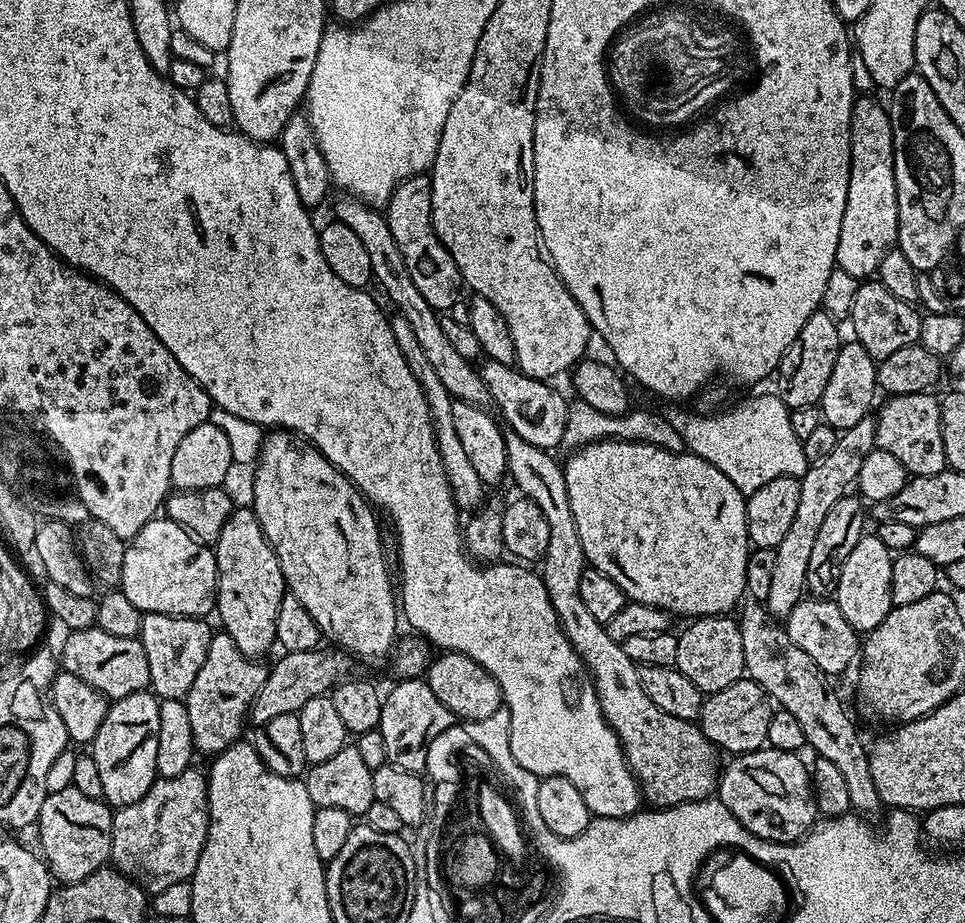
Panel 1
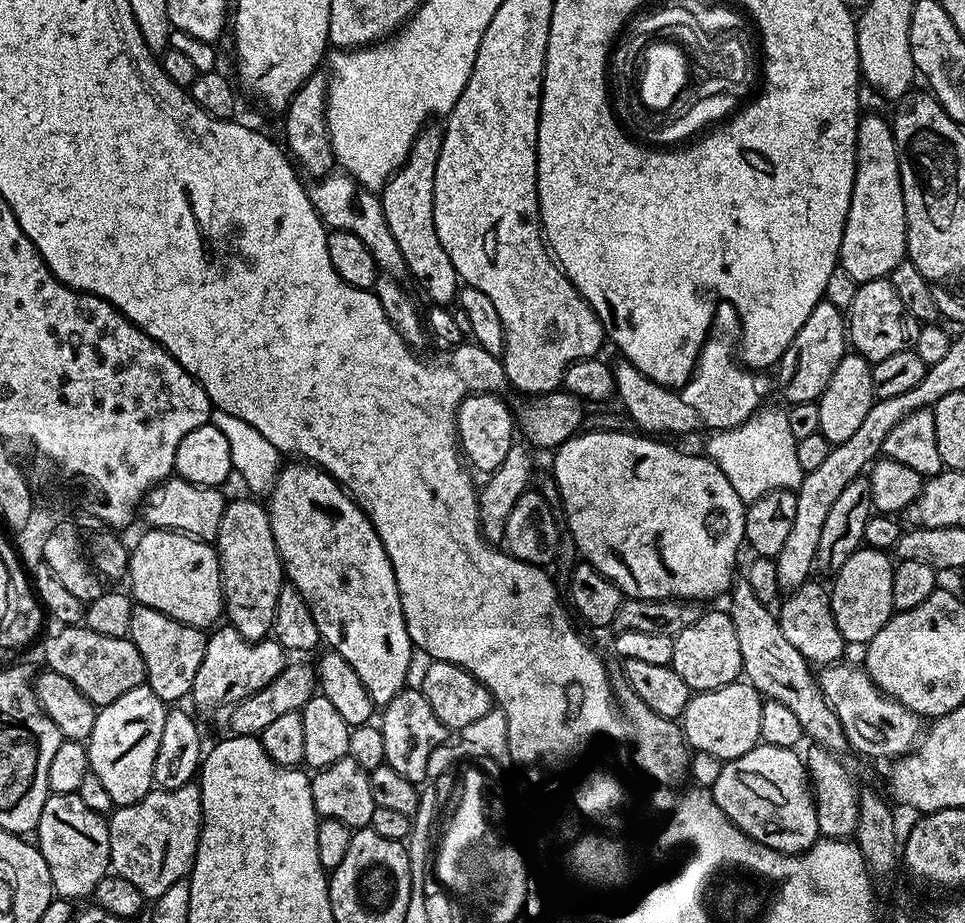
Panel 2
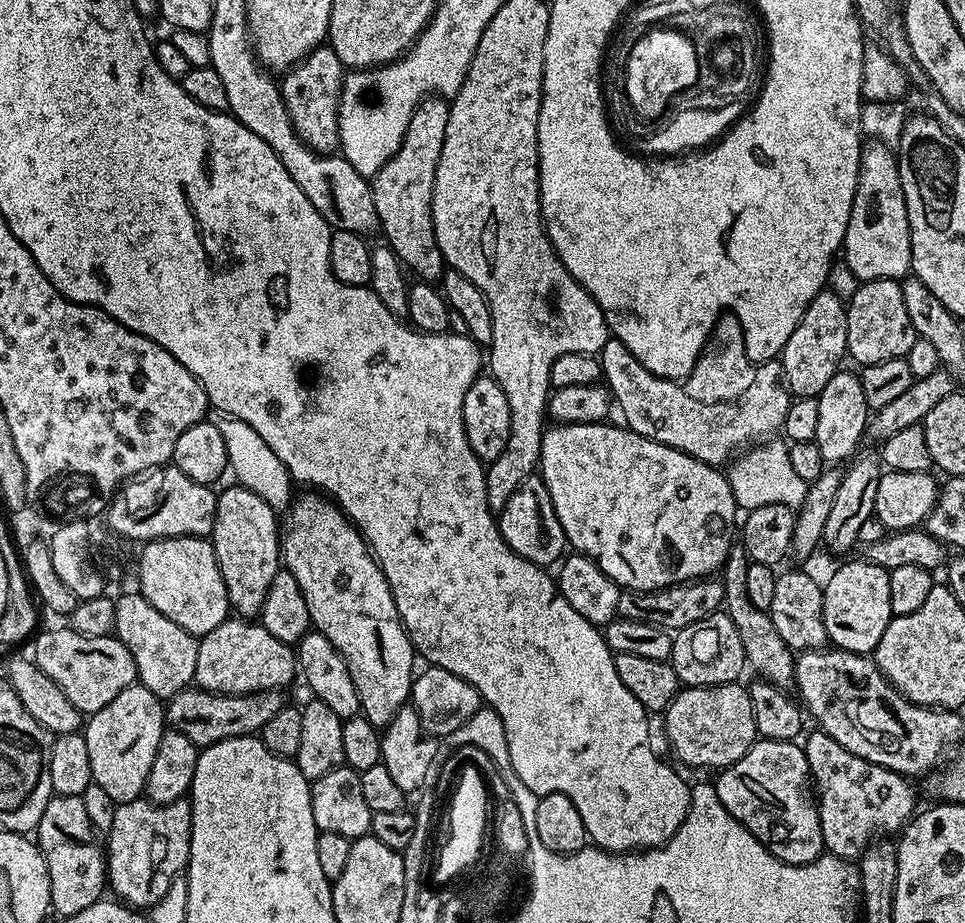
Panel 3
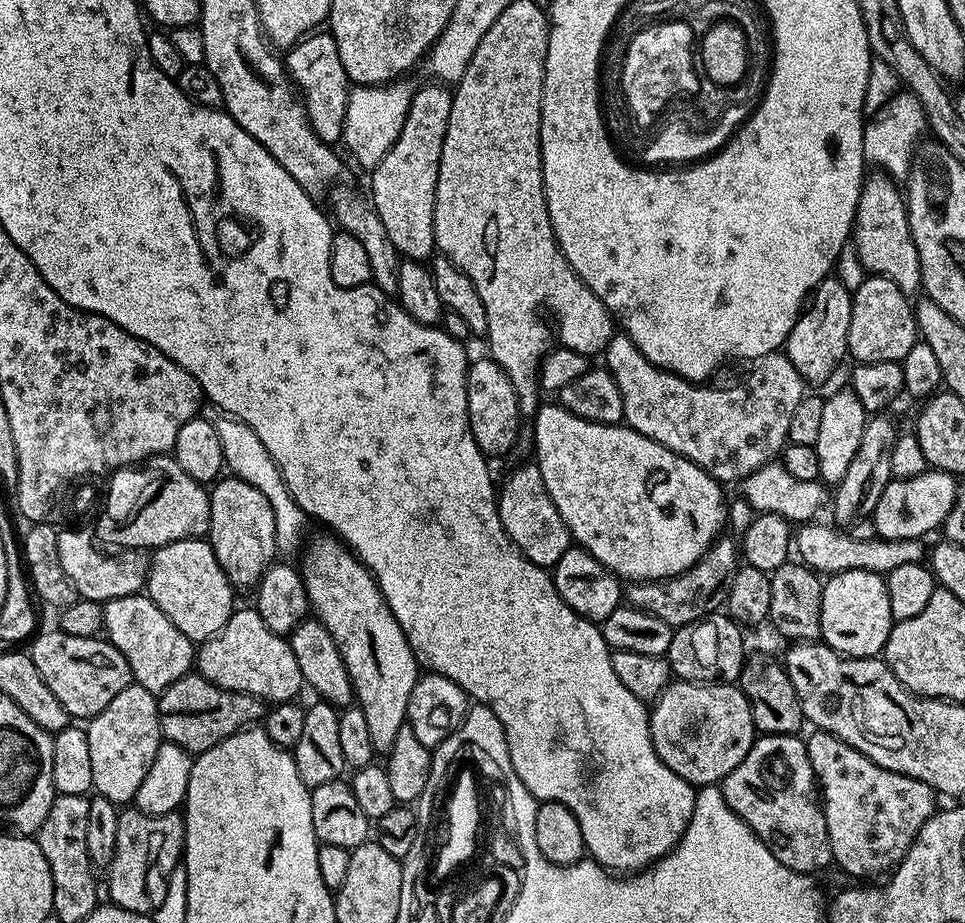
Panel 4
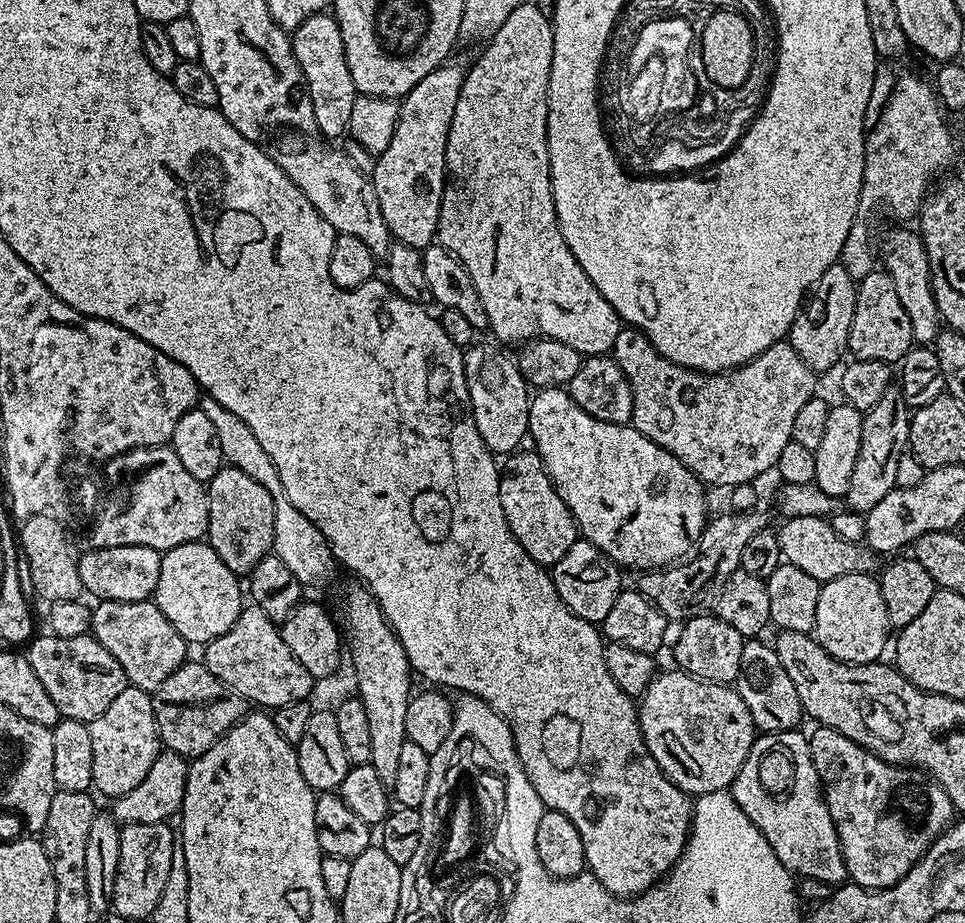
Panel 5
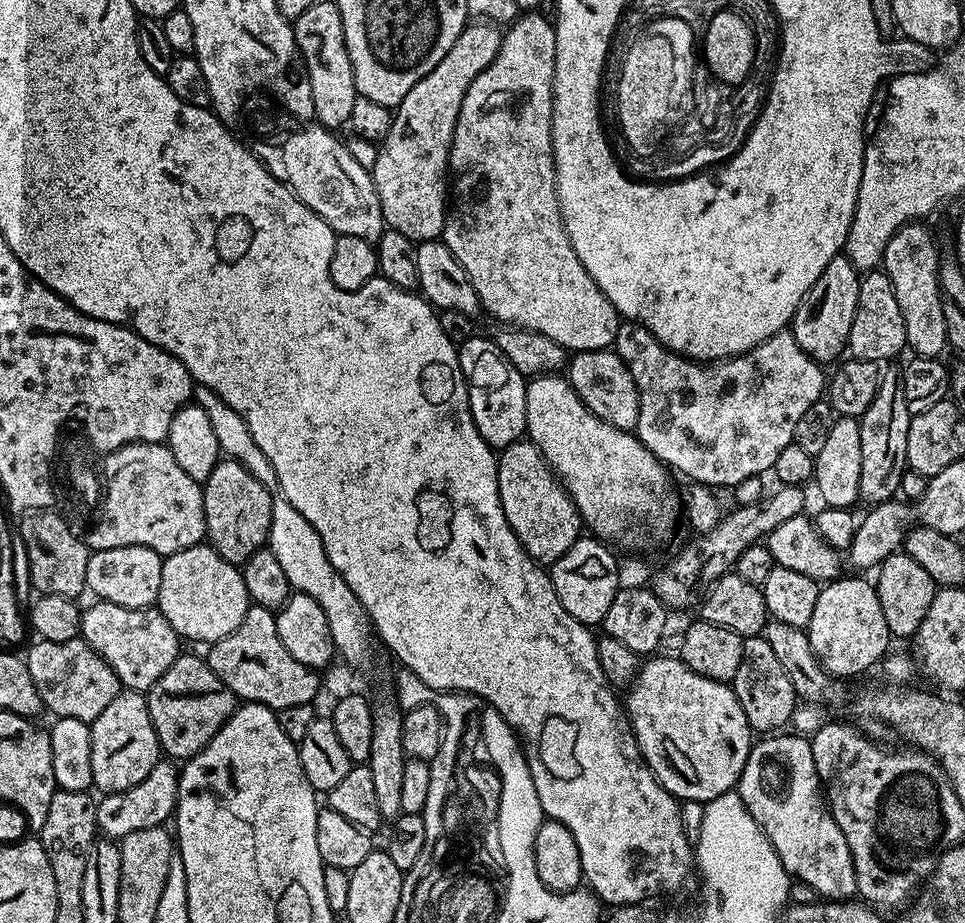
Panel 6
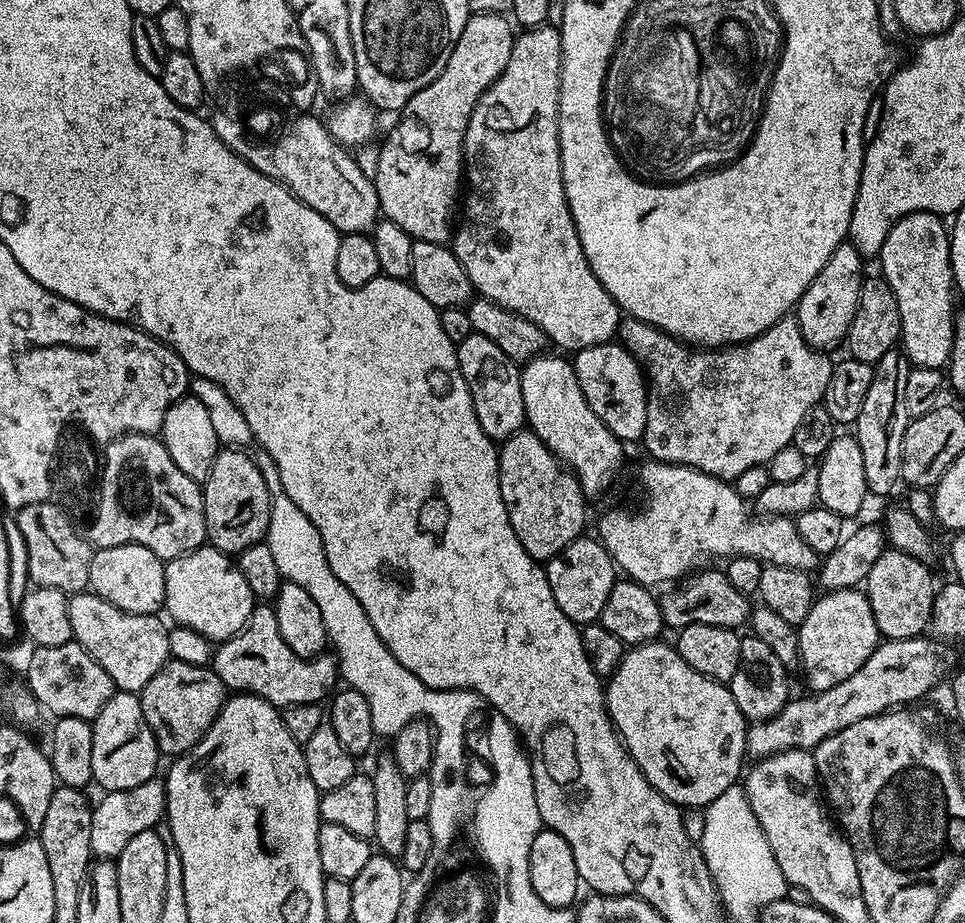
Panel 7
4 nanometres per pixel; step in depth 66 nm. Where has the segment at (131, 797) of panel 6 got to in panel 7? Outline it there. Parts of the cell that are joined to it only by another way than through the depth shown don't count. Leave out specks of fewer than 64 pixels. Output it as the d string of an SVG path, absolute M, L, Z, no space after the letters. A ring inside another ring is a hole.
M153 778L142 782L142 786L134 786L130 790L104 792L100 801L95 801L90 818L90 846L93 857L115 861L117 856L126 850L126 842L134 838L134 834L142 834L155 829L165 819L166 790L164 781Z

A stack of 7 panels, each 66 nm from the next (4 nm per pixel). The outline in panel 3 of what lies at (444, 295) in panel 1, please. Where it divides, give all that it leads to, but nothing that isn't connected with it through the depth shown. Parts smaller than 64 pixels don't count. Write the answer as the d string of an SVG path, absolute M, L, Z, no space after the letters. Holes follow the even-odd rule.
M430 95L421 101L410 118L397 153L370 180L374 210L378 210L380 219L379 231L385 236L383 239L403 267L424 282L439 281L446 271L444 255L434 234L432 195L442 142L446 142L448 106L449 101L438 95Z

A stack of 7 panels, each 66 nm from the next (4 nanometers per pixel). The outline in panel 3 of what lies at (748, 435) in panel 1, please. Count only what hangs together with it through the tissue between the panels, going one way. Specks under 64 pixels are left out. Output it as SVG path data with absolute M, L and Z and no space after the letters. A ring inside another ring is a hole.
M783 439L765 441L764 444L745 451L743 456L744 458L739 457L729 465L726 474L736 505L741 511L749 512L772 504L790 506L794 510L800 508L805 501L809 484L791 467L788 444Z

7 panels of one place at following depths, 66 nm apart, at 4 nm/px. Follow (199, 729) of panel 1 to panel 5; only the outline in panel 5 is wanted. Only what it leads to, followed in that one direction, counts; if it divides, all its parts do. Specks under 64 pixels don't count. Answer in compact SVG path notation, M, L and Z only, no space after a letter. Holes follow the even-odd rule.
M245 606L240 617L218 638L203 649L202 663L214 678L233 688L242 698L264 710L286 706L286 702L308 700L314 681L312 675L290 654L290 646L280 636L277 621L266 618L265 612L255 606Z

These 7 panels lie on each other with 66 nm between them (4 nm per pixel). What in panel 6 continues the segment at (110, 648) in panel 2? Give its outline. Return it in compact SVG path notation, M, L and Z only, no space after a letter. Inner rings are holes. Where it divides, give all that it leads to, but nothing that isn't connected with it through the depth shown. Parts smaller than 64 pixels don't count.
M83 638L70 642L37 639L35 643L26 655L26 663L44 707L49 713L53 712L53 717L78 718L91 725L122 691L118 674L114 674L112 667Z

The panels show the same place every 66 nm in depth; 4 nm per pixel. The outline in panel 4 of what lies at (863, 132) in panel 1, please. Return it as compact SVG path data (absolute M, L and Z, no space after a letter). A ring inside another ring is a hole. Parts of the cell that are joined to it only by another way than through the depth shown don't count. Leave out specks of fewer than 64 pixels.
M869 175L864 185L860 187L860 197L856 207L854 247L860 259L860 265L863 266L865 273L890 278L906 294L919 293L922 288L920 263L918 250L911 240L905 197L901 189L899 192L896 189L899 187L887 175L872 175Z

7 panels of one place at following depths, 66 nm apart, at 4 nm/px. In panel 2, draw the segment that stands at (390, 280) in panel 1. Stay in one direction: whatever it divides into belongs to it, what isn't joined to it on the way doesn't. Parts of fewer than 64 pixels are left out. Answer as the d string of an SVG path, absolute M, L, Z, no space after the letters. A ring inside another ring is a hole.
M333 170L308 188L308 197L325 225L355 234L365 244L366 250L374 254L374 262L383 275L399 282L409 279L406 258L402 258L402 250L398 250L398 242L394 242L394 234L390 234L390 226L386 223L386 214L380 205L379 195L373 189L362 187L353 176L343 170Z

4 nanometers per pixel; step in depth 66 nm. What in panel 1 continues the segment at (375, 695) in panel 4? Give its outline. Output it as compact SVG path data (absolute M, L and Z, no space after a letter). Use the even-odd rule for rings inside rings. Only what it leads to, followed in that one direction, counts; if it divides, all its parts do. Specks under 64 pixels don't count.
M269 431L260 447L254 471L252 515L258 518L260 531L266 534L274 550L276 564L282 566L287 591L310 610L310 618L318 622L321 637L328 639L329 636L337 649L368 664L387 661L398 639L398 596L393 579L391 582L388 578L380 528L376 525L377 513L372 505L313 444L294 432Z

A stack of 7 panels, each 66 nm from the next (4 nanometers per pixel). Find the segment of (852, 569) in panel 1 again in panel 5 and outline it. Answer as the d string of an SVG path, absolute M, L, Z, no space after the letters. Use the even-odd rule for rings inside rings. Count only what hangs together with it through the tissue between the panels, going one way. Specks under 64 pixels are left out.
M842 574L842 578L823 581L818 594L818 614L814 635L822 650L835 660L847 664L875 664L881 659L884 647L889 647L890 625L886 602L882 599L879 579L875 575Z

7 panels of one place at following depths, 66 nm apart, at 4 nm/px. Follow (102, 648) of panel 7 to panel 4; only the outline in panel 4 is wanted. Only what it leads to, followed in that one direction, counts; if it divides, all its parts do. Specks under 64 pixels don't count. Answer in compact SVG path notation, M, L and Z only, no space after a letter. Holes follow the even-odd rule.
M146 594L119 596L113 600L103 601L104 627L103 635L118 650L122 650L122 658L132 671L135 683L146 690L157 694L164 692L178 678L189 675L193 671L197 649L162 610Z

